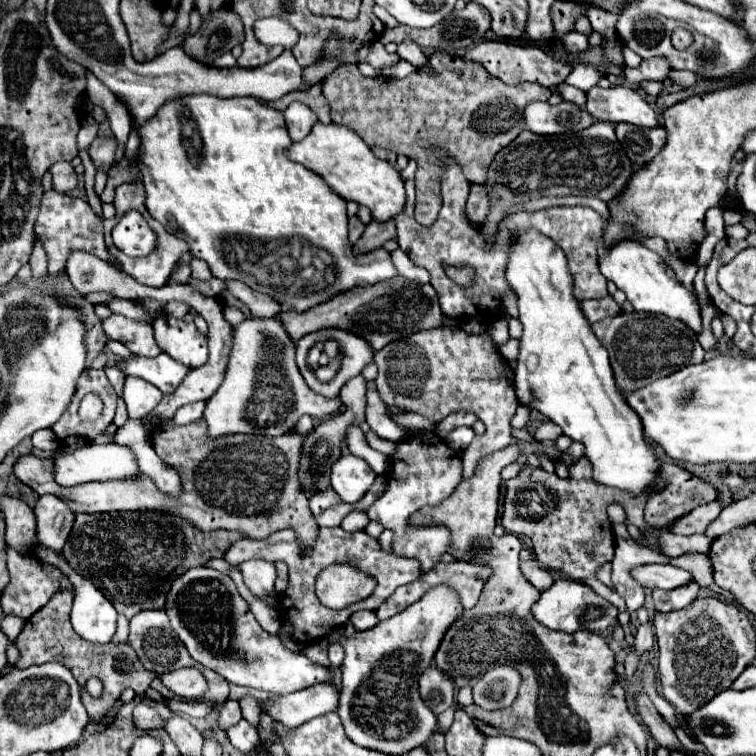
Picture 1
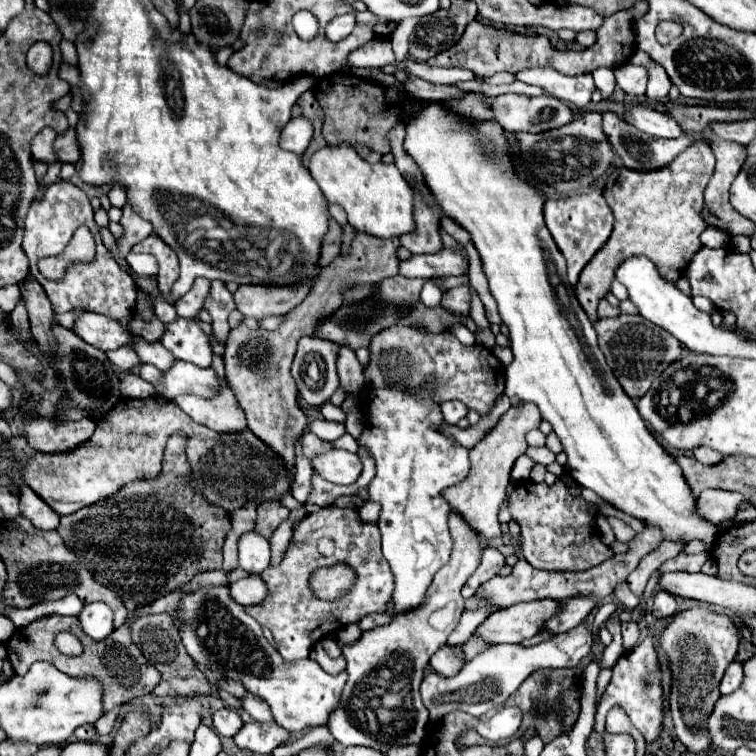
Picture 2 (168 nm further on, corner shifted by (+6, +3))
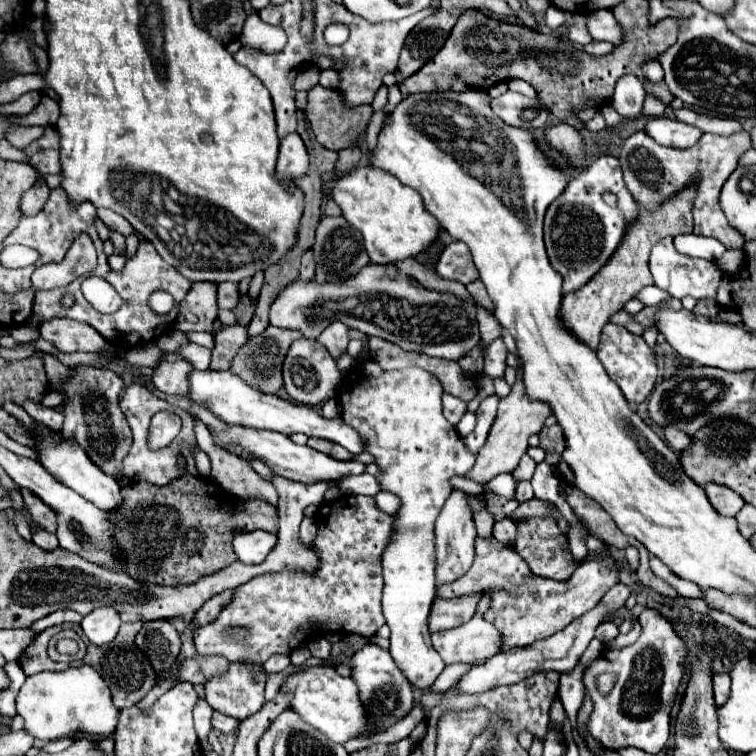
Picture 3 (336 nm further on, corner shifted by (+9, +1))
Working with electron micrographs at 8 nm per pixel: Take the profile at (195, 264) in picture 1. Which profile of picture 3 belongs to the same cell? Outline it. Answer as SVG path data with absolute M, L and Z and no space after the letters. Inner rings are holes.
M195 282L186 293L184 301L178 305L176 329L186 331L208 331L212 333L212 323L218 315L216 307L216 285L212 282Z

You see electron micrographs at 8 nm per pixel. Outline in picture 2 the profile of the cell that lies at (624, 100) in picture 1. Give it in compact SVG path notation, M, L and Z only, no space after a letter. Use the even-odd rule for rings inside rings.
M629 105L627 113L625 113L625 121L653 137L677 139L683 135L683 129L679 127L679 123L673 117L669 117L667 113L655 111L647 105Z

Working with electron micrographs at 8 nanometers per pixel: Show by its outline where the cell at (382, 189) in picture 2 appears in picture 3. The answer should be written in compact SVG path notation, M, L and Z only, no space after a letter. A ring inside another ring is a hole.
M366 165L334 177L332 199L340 205L342 217L362 233L364 247L372 263L386 265L406 257L416 257L438 239L440 225L436 217L426 213L422 197L384 169Z

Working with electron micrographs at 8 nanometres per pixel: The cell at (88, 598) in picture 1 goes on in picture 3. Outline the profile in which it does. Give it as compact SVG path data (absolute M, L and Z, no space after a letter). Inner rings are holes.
M98 607L90 615L86 615L80 625L84 629L84 635L90 639L90 643L106 645L116 637L120 623L122 621L114 607Z

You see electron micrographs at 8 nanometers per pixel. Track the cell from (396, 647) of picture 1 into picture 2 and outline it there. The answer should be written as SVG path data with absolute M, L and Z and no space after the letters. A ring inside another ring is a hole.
M449 511L449 531L453 537L453 551L451 551L451 559L445 567L441 567L433 579L433 583L427 589L427 597L423 601L421 607L407 611L407 613L399 613L393 617L393 621L385 627L375 627L371 631L365 631L361 635L361 639L353 645L343 645L343 655L347 659L347 673L349 673L349 681L343 689L343 697L341 697L341 705L339 709L333 711L331 719L329 719L329 731L333 733L333 737L339 743L349 743L349 745L365 745L371 749L379 749L381 753L387 753L387 747L399 747L399 745L407 745L407 743L419 743L425 737L425 725L429 721L427 709L421 701L419 695L419 685L423 681L425 675L425 667L431 659L431 655L437 651L439 645L443 645L447 641L447 637L451 635L451 631L455 629L455 625L459 623L465 599L461 597L461 587L465 585L465 581L471 577L471 573L477 569L479 561L481 561L481 537L475 535L475 531L471 531L471 527L467 527L463 523L463 517L457 511ZM385 709L389 713L389 721L379 721L379 711ZM401 723L401 729L395 729L395 725Z

